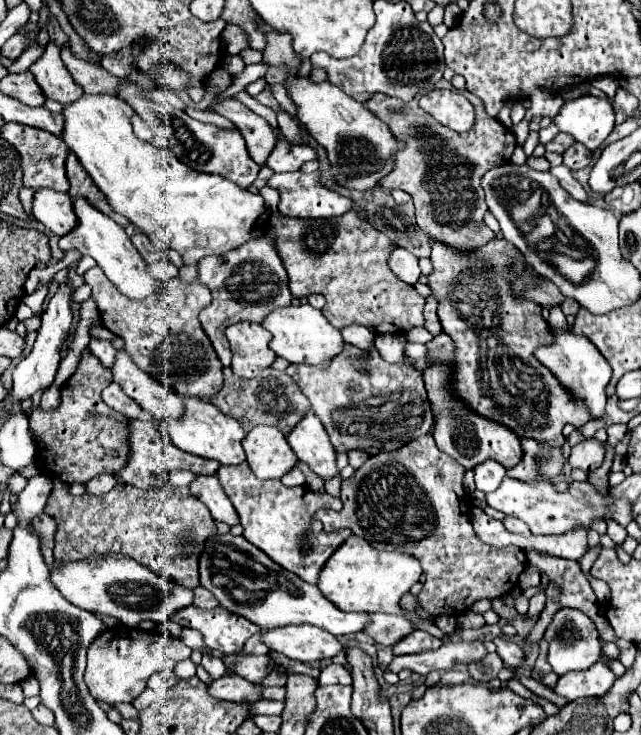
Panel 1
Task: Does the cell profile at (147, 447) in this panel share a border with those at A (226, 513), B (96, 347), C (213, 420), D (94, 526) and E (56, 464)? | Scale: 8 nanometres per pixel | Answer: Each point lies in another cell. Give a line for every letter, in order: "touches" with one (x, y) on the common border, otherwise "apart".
A: touches (205, 474)
B: apart
C: touches (181, 448)
D: touches (141, 488)
E: touches (128, 447)

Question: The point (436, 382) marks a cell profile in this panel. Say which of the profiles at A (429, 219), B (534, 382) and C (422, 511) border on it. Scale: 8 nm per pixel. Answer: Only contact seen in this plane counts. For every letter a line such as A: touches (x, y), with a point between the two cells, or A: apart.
A: apart
B: touches (461, 399)
C: touches (447, 453)

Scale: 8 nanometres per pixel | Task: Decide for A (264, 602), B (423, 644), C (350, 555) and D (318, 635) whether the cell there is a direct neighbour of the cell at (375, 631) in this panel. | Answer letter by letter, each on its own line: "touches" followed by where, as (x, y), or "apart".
A: touches (369, 623)
B: touches (404, 638)
C: touches (387, 613)
D: apart

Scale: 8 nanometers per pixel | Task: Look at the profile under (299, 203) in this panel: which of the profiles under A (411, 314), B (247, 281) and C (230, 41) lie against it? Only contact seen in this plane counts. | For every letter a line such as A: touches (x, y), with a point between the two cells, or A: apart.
A: touches (314, 218)
B: apart
C: apart

